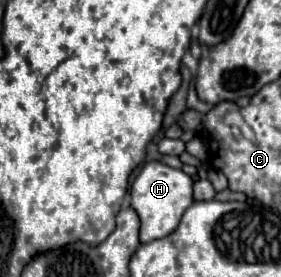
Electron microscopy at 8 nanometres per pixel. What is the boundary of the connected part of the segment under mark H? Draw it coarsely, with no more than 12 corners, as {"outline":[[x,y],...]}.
{"outline":[[160,161],[130,187],[140,241],[170,235],[192,203],[192,179]]}

